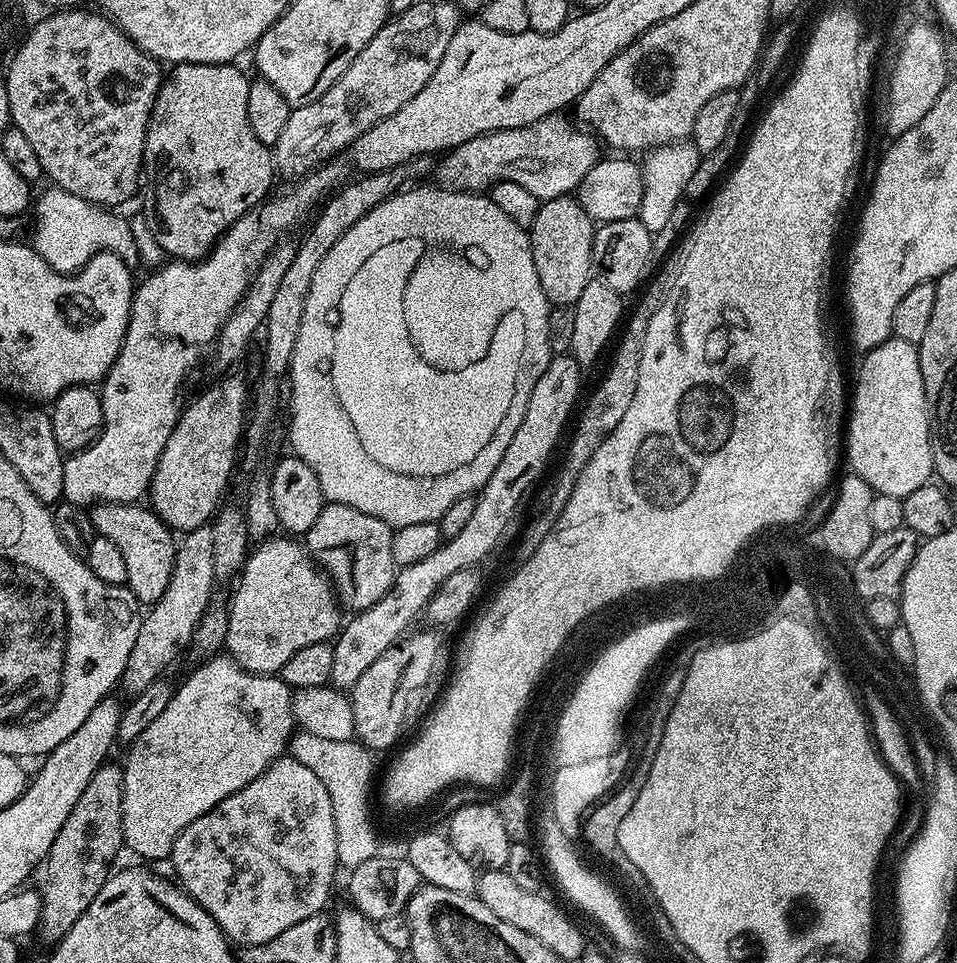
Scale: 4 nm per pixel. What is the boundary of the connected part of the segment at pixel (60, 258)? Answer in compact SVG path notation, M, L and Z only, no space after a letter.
M55 186L36 204L36 224L32 246L55 272L73 275L98 252L114 252L131 267L139 265L139 252L127 217L120 217L107 207L92 204Z

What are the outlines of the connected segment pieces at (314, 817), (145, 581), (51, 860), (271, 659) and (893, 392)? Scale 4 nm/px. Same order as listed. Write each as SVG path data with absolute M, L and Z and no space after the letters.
M291 754L279 756L264 773L258 778L254 778L254 782L250 782L242 790L230 794L230 798L218 802L218 806L214 806L214 810L202 814L202 818L190 822L190 826L186 826L186 830L182 830L182 834L178 834L178 838L174 842L170 857L171 864L173 870L176 871L175 879L178 881L179 887L183 888L189 896L193 896L208 911L210 918L214 918L214 922L218 922L218 926L229 941L240 946L268 943L272 938L281 934L282 930L297 925L302 919L323 913L328 908L326 907L328 899L332 896L332 883L336 880L336 868L338 869L340 864L340 855L338 854L338 834L334 828L334 806L330 802L330 794L326 790L326 786L322 786L322 778L318 778L318 774L314 774L314 770L302 766L302 762L298 762Z
M100 502L91 505L90 515L95 535L110 538L110 542L118 546L118 551L126 562L126 586L136 595L137 601L155 602L162 598L162 594L166 594L170 574L176 565L178 540L173 529L169 528L151 507L140 502Z
M105 762L90 778L86 790L82 790L82 798L70 810L62 830L58 830L58 838L54 838L54 846L50 846L46 869L48 873L44 876L44 888L42 887L42 914L40 915L40 926L38 936L48 943L48 946L55 946L60 939L67 934L70 926L86 914L86 906L98 898L98 890L107 882L110 873L113 871L112 863L116 860L120 848L125 847L124 831L122 830L122 794L124 793L124 769L119 763Z
M276 534L271 538L261 539L257 544L260 545L257 548L255 545L247 554L235 581L236 593L232 596L232 604L227 605L228 625L223 647L227 655L247 672L276 674L282 666L286 666L286 661L297 650L303 650L305 646L314 646L314 642L327 644L339 633L342 627L342 605L327 572L312 559L311 552L299 539Z
M890 338L877 348L863 353L860 373L856 376L856 393L850 396L850 415L846 420L846 448L851 471L861 476L872 487L873 493L882 496L908 496L918 486L933 479L932 433L928 430L928 403L920 369L920 349L917 345Z

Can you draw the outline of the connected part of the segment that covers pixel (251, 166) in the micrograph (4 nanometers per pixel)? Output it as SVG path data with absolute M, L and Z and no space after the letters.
M235 63L226 64L177 64L171 69L172 73L167 73L166 79L161 83L160 92L156 96L156 104L152 108L152 118L148 122L148 144L164 144L164 165L156 172L156 184L160 188L193 188L196 197L192 200L192 209L189 210L189 220L184 220L180 224L180 233L176 236L176 241L166 248L167 255L177 260L203 260L213 248L216 247L220 236L238 218L242 218L251 208L258 204L263 204L266 197L273 191L272 176L274 177L274 156L269 145L258 142L254 138L254 130L250 130L250 118L248 117L248 86L249 77L244 77L244 72L240 68L235 68Z

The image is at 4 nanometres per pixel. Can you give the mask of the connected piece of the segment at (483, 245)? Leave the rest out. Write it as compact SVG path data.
M431 186L431 187L432 187L432 188L412 188L412 187L409 187L409 188L408 188L408 189L407 189L407 190L401 190L401 191L399 191L399 192L397 192L397 193L396 193L396 194L395 194L395 195L393 195L393 196L390 196L390 197L388 197L388 199L386 199L386 200L384 200L384 201L383 201L383 202L381 202L381 204L378 204L378 205L376 205L376 206L374 206L374 208L373 208L373 209L371 209L371 210L370 210L370 211L369 211L369 212L368 212L368 213L367 213L367 214L366 214L366 215L365 215L365 216L364 216L364 217L363 217L363 218L362 218L362 219L361 219L361 220L360 220L360 221L356 221L356 222L354 222L354 224L353 224L353 225L352 225L352 226L350 226L350 228L349 228L349 229L348 229L348 230L346 230L346 232L345 232L345 233L344 233L344 234L342 234L342 236L341 236L341 237L340 237L340 238L338 238L338 240L337 240L337 242L336 242L336 243L334 243L334 246L333 246L333 248L332 248L332 249L331 249L331 250L330 250L330 252L329 252L329 253L328 253L328 254L326 254L326 256L325 256L325 257L324 257L324 258L322 258L322 262L318 262L318 270L314 270L314 278L313 278L313 279L312 279L312 281L311 281L311 282L310 282L310 294L306 294L306 310L302 310L302 326L298 326L298 338L297 338L297 339L296 339L296 341L295 341L295 342L294 342L294 354L293 354L293 355L292 355L292 362L291 362L291 364L289 364L289 366L288 366L288 370L287 370L287 373L286 373L286 380L287 380L287 383L288 383L288 380L289 380L289 382L290 382L290 383L292 383L292 397L290 397L290 398L289 398L289 400L286 400L286 406L287 406L287 402L288 402L288 440L289 440L289 442L290 442L290 443L292 443L292 448L291 448L291 451L292 451L292 452L293 452L293 453L294 453L294 454L295 454L295 456L296 456L296 457L298 457L298 458L299 458L299 459L300 459L300 460L301 460L301 461L302 461L302 462L306 462L306 466L310 466L310 470L314 470L314 474L318 474L318 486L322 486L322 494L323 494L323 495L324 495L324 499L325 499L325 501L327 501L327 503L330 503L330 504L345 504L345 505L346 505L346 506L354 506L354 510L362 510L362 514L370 514L370 515L371 515L371 516L373 516L373 517L374 517L374 518L378 518L378 519L379 519L379 520L381 520L381 521L382 521L382 522L386 522L386 523L387 523L387 524L388 524L388 525L389 525L389 526L391 526L391 528L393 528L393 529L394 529L394 530L395 530L395 529L397 529L397 528L401 528L401 527L402 527L402 526L414 526L414 522L430 522L430 521L431 521L431 520L434 520L434 521L437 521L437 522L439 522L439 520L440 520L440 519L441 519L441 518L442 518L442 514L446 514L446 510L450 510L450 506L454 506L454 502L458 502L458 498L462 498L462 497L463 497L463 496L470 496L470 495L473 495L473 494L476 494L476 493L479 493L479 491L480 491L480 489L481 489L481 488L483 488L483 487L484 487L484 483L485 483L485 482L487 482L487 480L488 480L488 479L489 479L489 478L490 478L490 474L494 474L494 470L495 470L495 469L496 469L496 464L497 464L497 463L498 463L498 462L502 462L502 454L506 454L506 446L510 446L510 438L514 438L514 430L518 430L518 426L519 426L519 425L520 425L520 423L521 423L521 422L522 422L522 418L523 418L523 417L524 417L524 415L525 415L525 414L526 414L526 402L530 402L530 394L531 394L531 393L532 393L532 391L533 391L533 390L534 390L534 382L538 382L538 378L542 378L542 374L543 374L543 373L544 373L544 371L545 371L545 370L546 370L546 366L547 366L547 365L548 365L548 364L549 364L549 362L550 362L550 361L552 361L552 357L553 357L553 355L554 355L554 353L553 353L553 351L552 351L552 342L551 342L551 339L550 339L550 337L549 337L549 334L548 334L548 309L549 309L549 307L550 307L550 305L549 305L549 302L548 302L548 299L547 299L547 298L546 298L546 294L545 294L545 293L544 293L544 291L543 291L543 290L542 290L542 286L541 286L541 285L540 285L540 283L539 283L539 282L538 282L538 270L534 270L534 258L533 258L533 257L532 257L532 241L531 241L531 239L530 239L530 236L529 236L529 233L528 233L528 232L527 232L527 231L525 231L525 229L522 229L522 228L520 228L520 227L519 227L519 226L518 226L518 222L514 222L514 221L513 221L513 220L511 220L511 219L510 219L510 218L506 218L506 214L502 214L502 210L498 210L498 206L494 206L494 202L493 202L493 201L492 201L492 199L490 199L490 198L489 198L489 197L488 197L488 196L487 196L487 195L484 195L484 194L477 194L477 193L474 193L474 192L457 192L457 191L455 191L455 190L453 190L453 189L451 189L451 188L449 188L449 187L447 187L447 186Z

